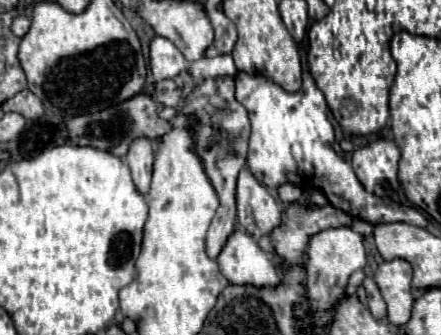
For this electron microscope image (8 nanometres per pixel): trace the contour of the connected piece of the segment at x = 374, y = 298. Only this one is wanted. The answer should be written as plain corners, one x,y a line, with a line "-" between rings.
365,277
365,281
363,281
363,287
365,287
365,291
367,291
369,309
371,309
373,317
377,317
377,319
383,319
383,317
387,315
387,309
385,309
385,301
383,301
383,297
381,297
381,293
379,293
379,287
377,287
377,283
375,283
371,277

